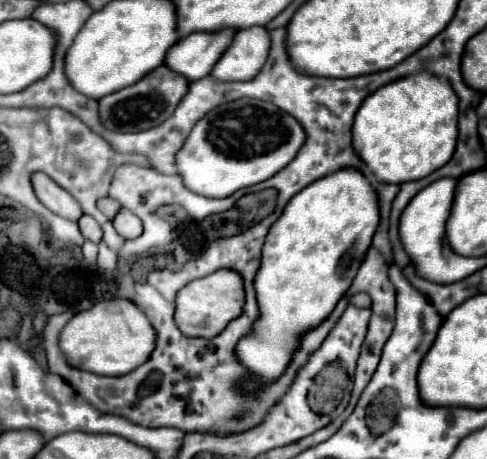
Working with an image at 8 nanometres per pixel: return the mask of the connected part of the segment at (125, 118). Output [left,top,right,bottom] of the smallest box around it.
[99,65,189,131]

